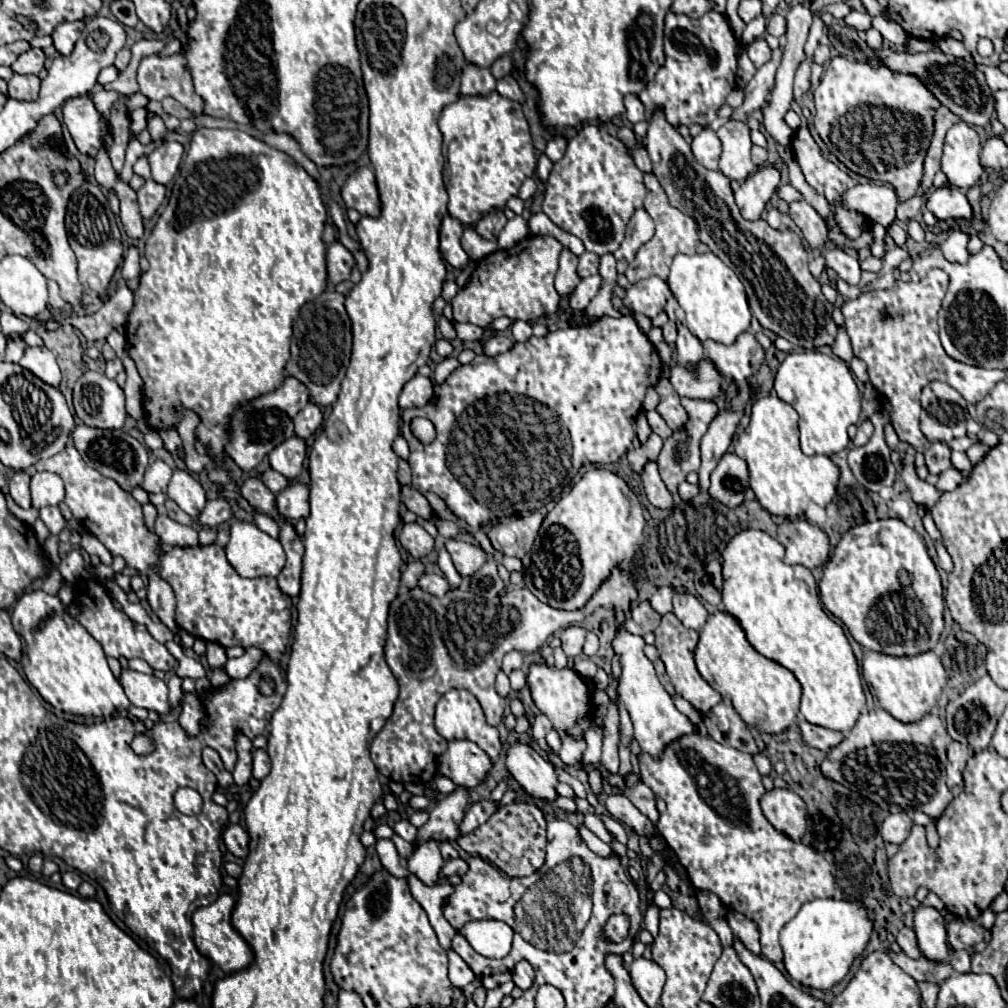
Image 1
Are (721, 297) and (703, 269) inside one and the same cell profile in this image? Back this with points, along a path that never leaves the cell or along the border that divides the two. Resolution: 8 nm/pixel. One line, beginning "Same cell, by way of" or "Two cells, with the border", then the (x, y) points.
Same cell, by way of (709, 283)

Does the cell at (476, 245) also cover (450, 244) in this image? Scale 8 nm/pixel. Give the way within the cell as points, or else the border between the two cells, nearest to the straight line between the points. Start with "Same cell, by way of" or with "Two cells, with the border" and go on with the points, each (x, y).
Two cells, with the border (465, 227), (461, 238), (461, 246), (469, 258), (471, 258), (471, 261)

